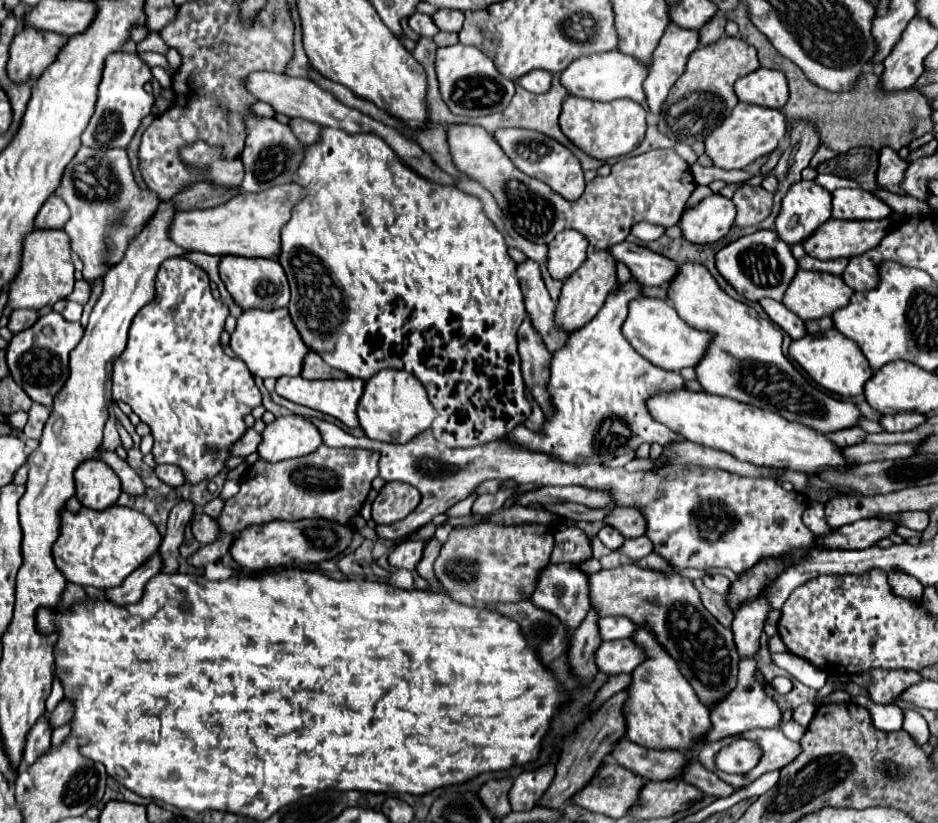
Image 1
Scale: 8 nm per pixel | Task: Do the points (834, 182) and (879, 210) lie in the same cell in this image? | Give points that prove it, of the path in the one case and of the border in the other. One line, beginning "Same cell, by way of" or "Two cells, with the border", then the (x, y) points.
Two cells, with the border (832, 193), (835, 192), (835, 190), (841, 188), (855, 189), (856, 187), (858, 187)

